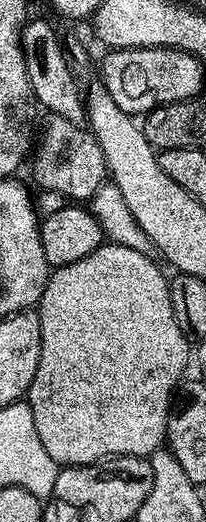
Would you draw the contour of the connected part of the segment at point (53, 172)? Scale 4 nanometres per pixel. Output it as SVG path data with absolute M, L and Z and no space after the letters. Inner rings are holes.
M48 112L37 133L31 157L33 177L44 191L59 192L67 199L86 202L101 188L107 177L107 162L97 139L90 131L60 114Z

